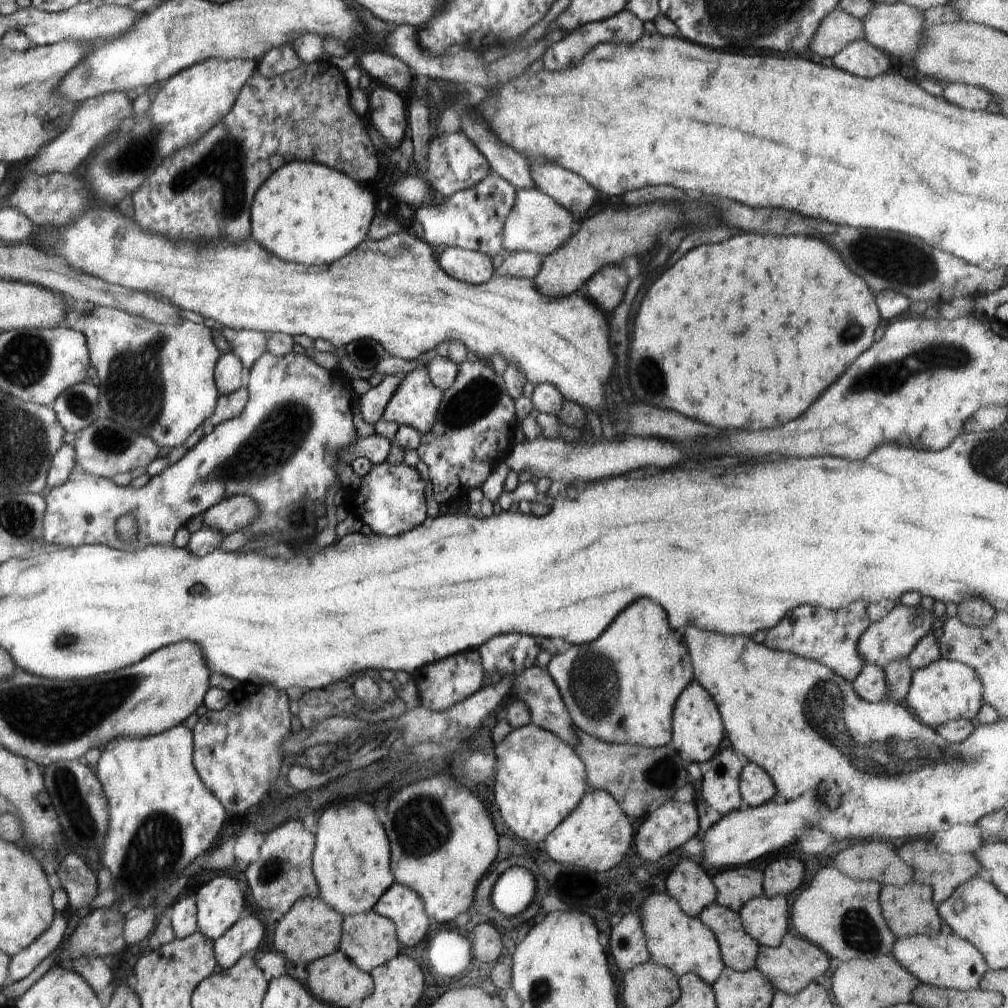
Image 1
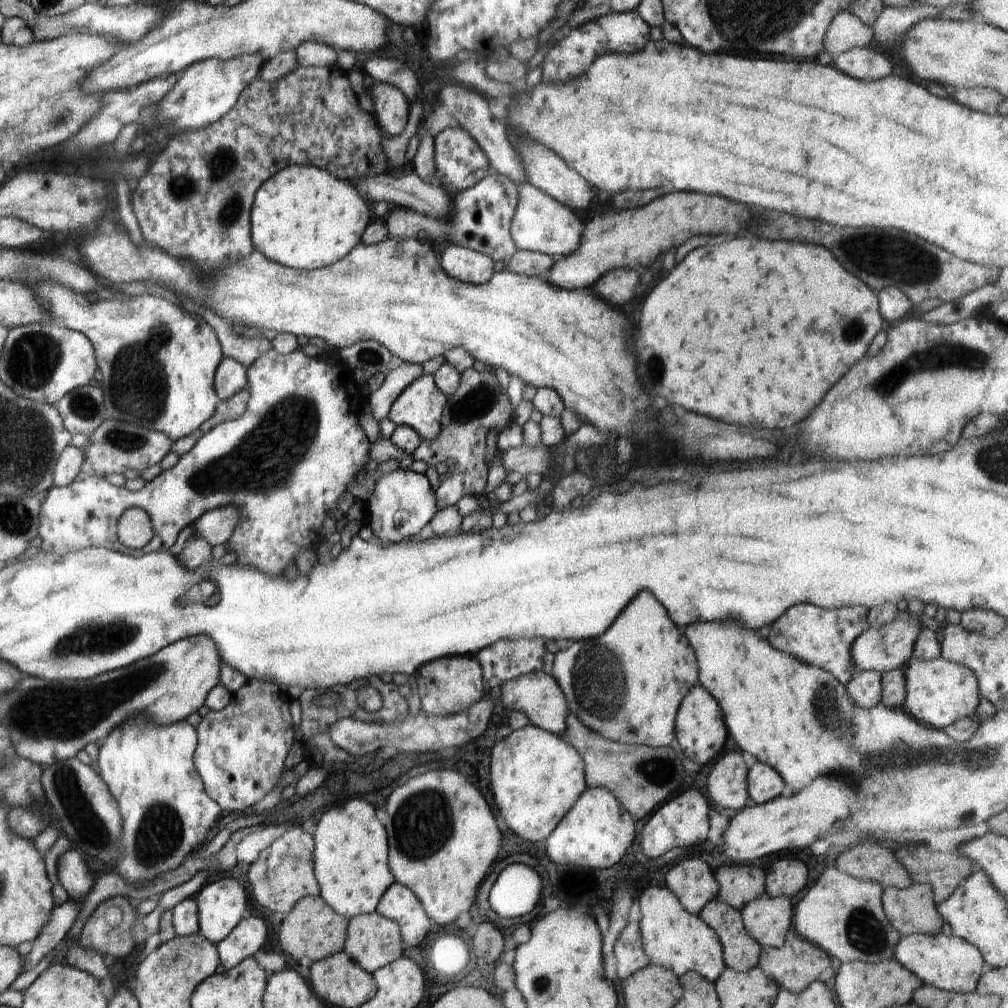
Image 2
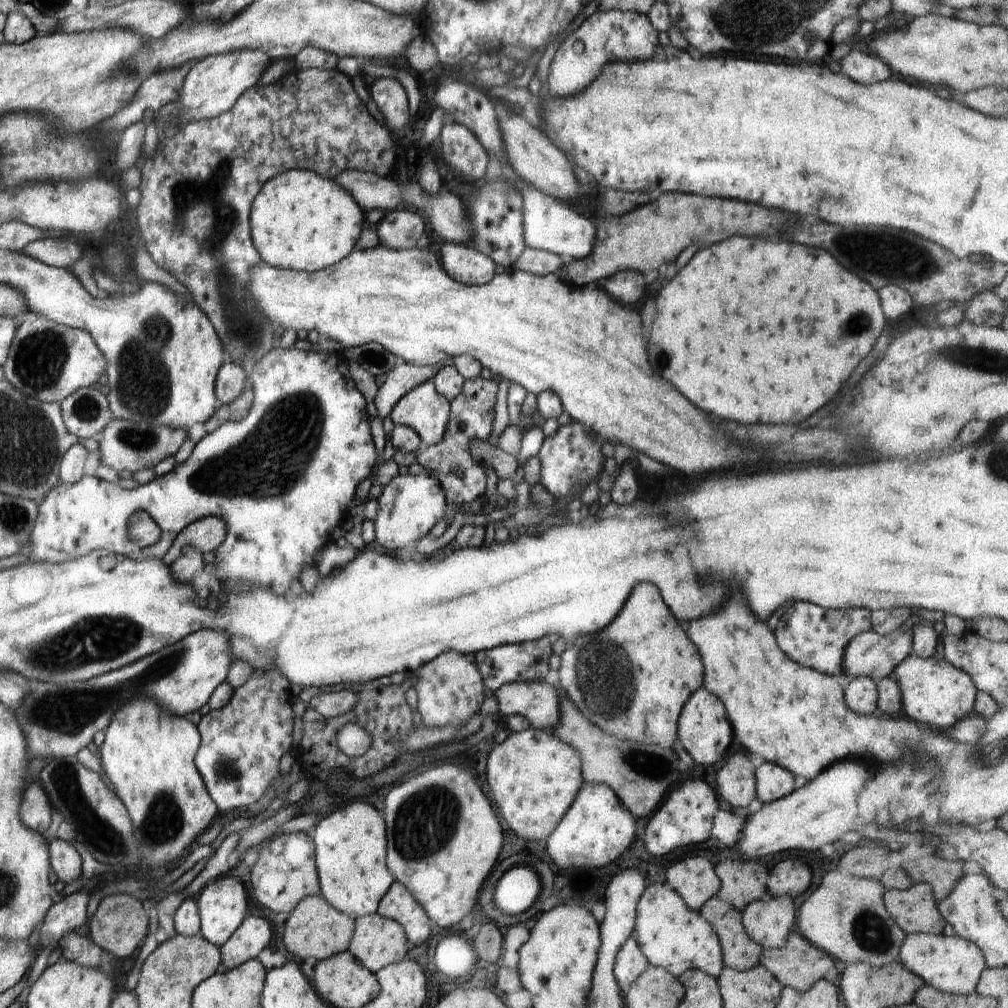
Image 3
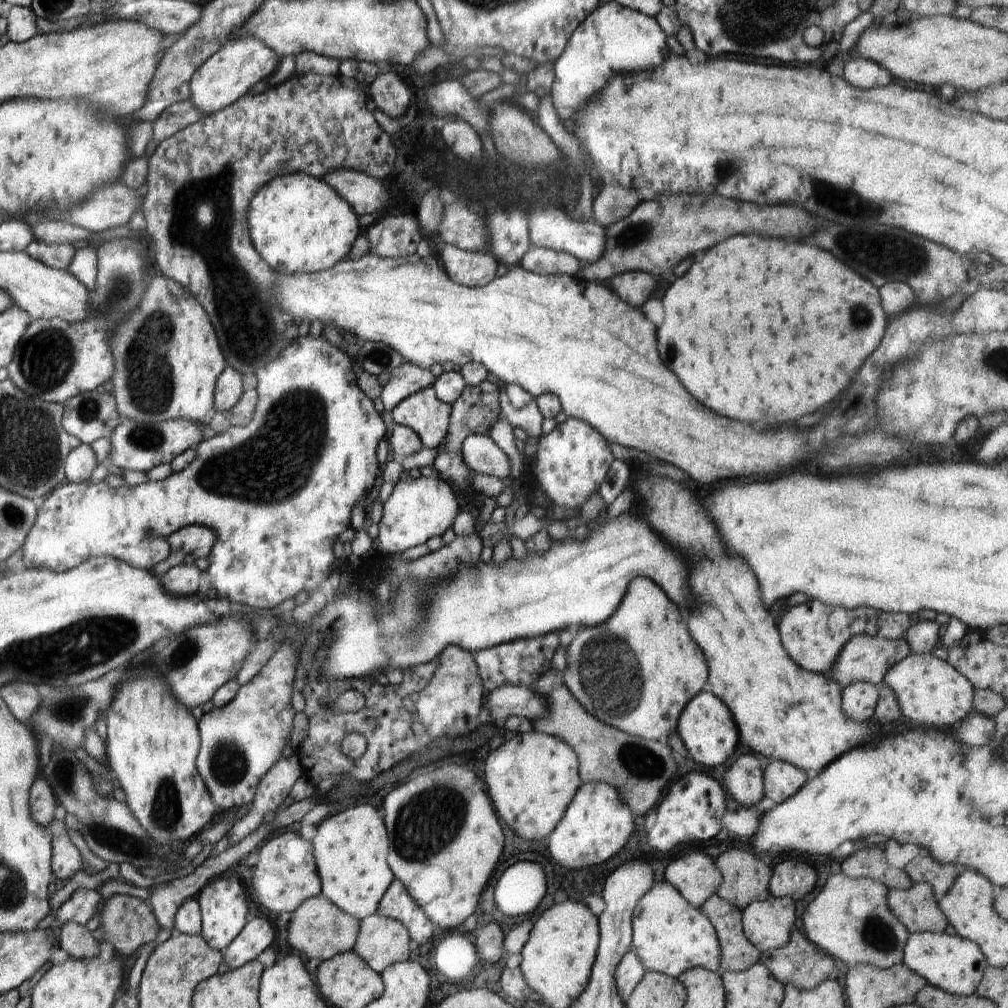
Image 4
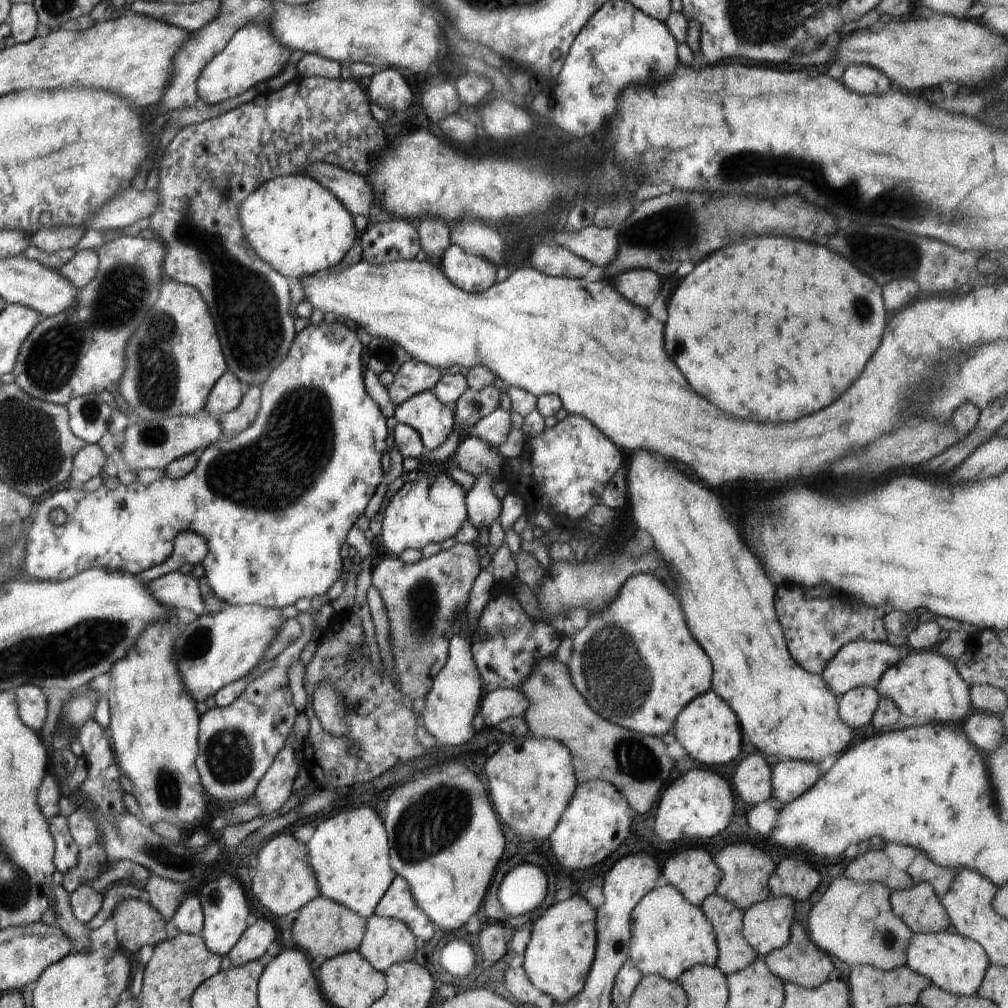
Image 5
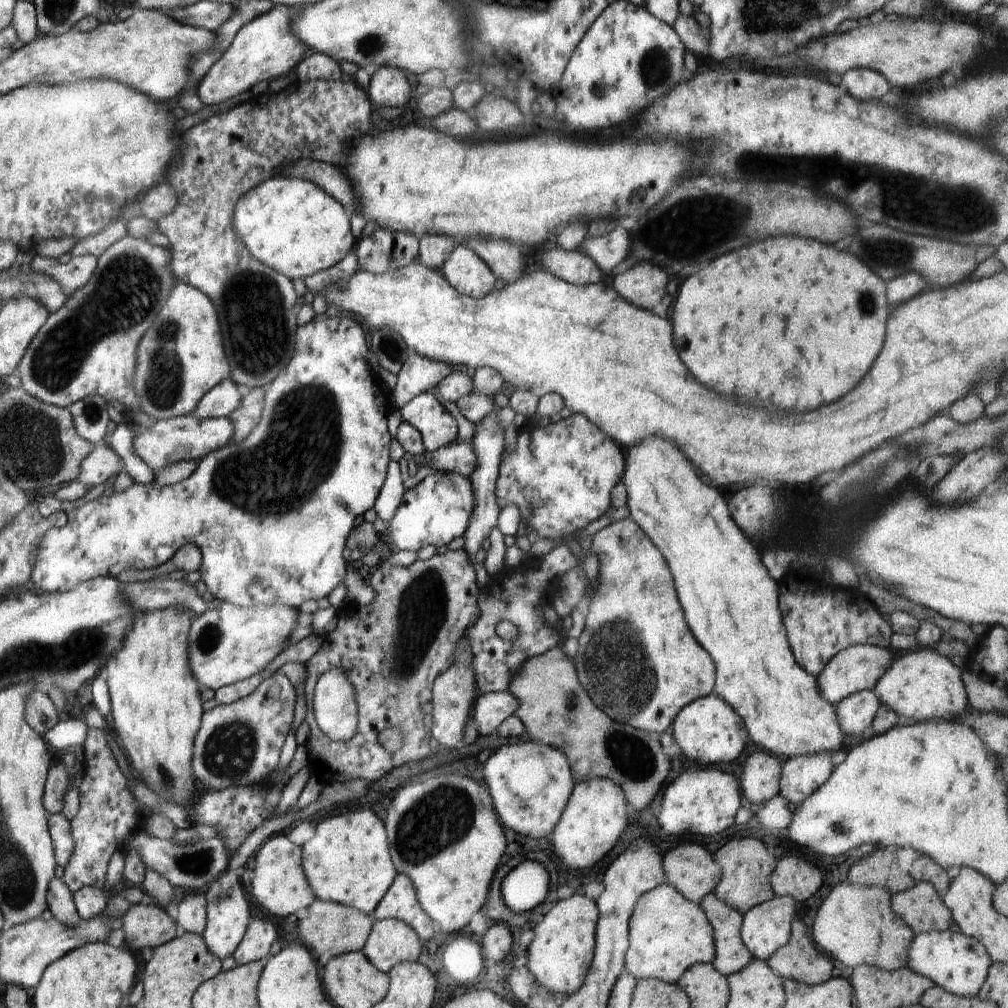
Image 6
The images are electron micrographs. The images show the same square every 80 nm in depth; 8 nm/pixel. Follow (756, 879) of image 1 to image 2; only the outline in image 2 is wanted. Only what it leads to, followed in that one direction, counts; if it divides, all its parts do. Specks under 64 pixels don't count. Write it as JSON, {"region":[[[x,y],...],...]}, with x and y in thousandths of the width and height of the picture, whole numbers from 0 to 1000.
{"region":[[[719,856],[708,864],[708,868],[713,877],[713,888],[711,889],[711,892],[721,898],[727,899],[733,904],[738,901],[741,895],[751,892],[760,885],[760,866],[753,860],[747,858]]]}

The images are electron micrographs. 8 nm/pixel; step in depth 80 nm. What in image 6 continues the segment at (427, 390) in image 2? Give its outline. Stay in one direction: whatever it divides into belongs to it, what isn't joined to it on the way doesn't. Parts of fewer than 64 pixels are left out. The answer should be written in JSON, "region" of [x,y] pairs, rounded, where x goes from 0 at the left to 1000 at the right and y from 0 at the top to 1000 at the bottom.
{"region":[[[427,389],[417,390],[398,406],[399,418],[412,423],[425,448],[445,441],[453,435],[453,419]]]}

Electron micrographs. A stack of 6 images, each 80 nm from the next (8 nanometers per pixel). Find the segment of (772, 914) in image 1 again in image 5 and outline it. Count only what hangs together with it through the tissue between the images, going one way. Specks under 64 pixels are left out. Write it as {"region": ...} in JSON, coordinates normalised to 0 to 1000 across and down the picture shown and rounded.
{"region":[[[767,890],[746,897],[737,906],[737,929],[754,949],[781,938],[789,914],[789,894]]]}

